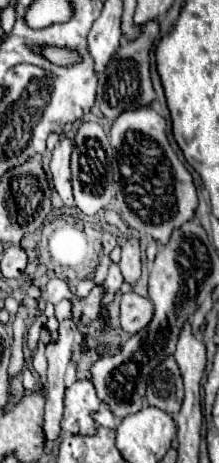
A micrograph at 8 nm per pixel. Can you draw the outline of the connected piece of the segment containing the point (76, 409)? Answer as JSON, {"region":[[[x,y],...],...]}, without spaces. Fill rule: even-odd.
{"region":[[[77,380],[65,390],[65,412],[63,412],[63,432],[69,434],[91,434],[95,432],[95,422],[91,412],[99,410],[101,402],[95,396],[91,380]]]}

